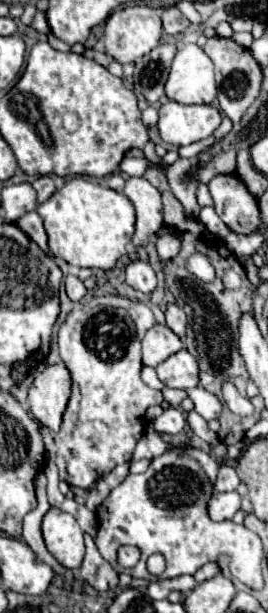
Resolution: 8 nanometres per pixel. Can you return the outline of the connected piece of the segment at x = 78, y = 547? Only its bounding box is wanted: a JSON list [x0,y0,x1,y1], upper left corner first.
[41,508,85,570]

